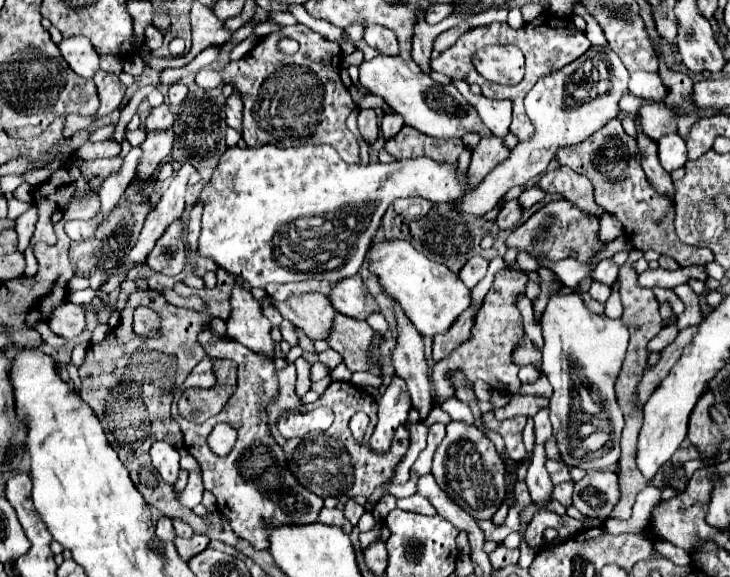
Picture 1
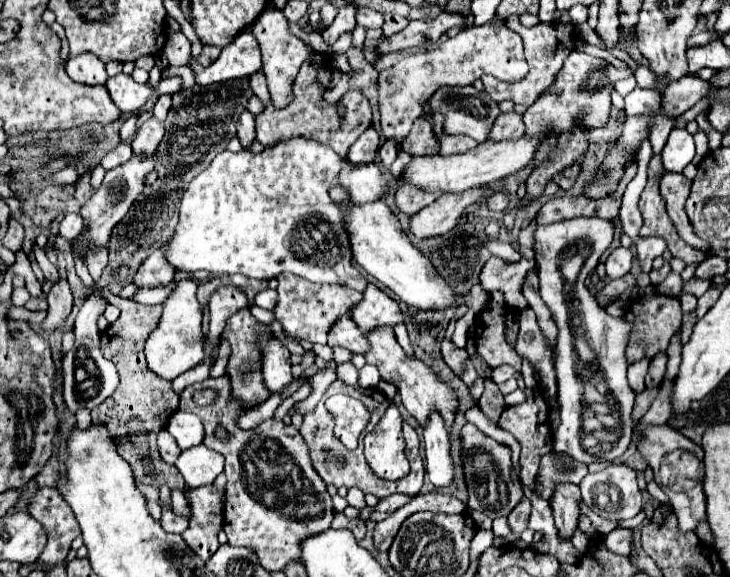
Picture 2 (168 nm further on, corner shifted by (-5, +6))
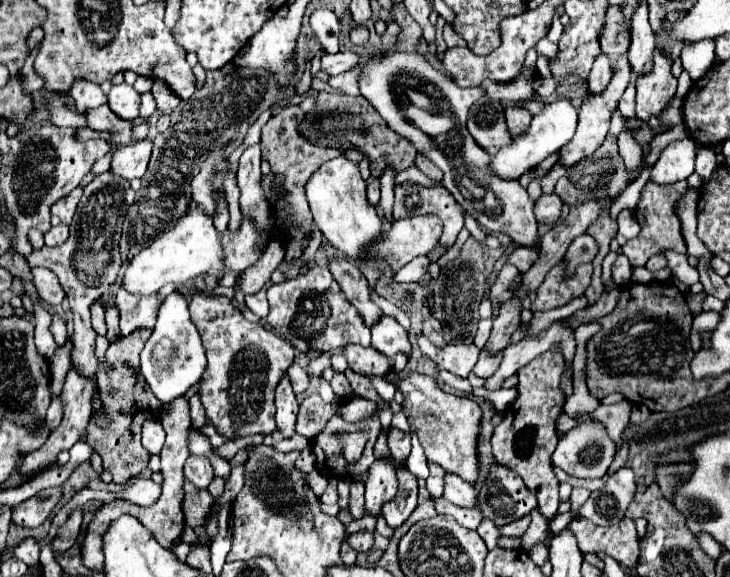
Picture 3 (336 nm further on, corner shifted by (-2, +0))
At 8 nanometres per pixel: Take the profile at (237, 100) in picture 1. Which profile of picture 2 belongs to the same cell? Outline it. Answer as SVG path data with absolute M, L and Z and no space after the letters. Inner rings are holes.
M251 112L241 114L241 118L237 122L237 138L239 138L243 150L251 150L251 146L255 142L255 118Z

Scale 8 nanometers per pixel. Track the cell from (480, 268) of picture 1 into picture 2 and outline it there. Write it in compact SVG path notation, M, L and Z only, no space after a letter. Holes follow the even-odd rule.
M491 256L481 272L481 286L487 292L501 292L511 308L527 308L527 300L521 294L521 278L535 266L535 260L521 258L519 262L505 262L503 258Z

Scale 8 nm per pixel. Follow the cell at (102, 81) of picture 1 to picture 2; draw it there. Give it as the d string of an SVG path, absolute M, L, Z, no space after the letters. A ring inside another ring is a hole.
M123 72L109 78L105 86L111 94L111 100L119 106L119 110L129 112L129 114L139 112L145 106L145 102L155 94L151 86L137 84L131 76L127 76Z

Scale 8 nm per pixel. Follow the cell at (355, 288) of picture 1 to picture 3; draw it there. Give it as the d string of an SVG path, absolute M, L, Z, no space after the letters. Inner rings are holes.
M380 316L372 326L372 346L388 356L394 358L398 352L410 354L410 342L408 342L408 332L398 324L396 318L392 316Z

